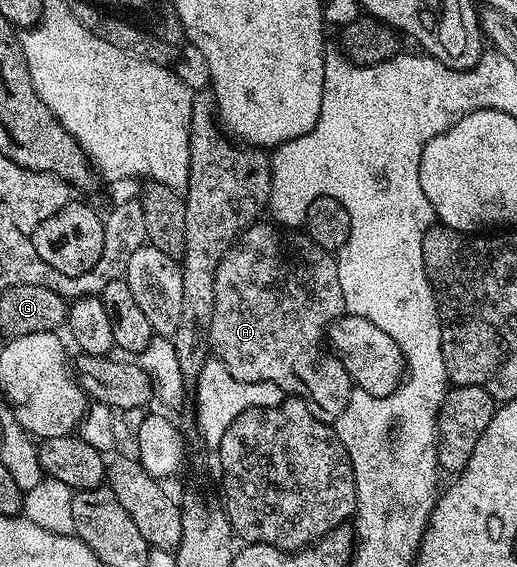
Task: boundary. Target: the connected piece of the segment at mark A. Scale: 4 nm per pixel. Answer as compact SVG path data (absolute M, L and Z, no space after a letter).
M264 220L256 221L247 227L241 235L241 241L237 248L232 248L221 260L221 264L217 268L217 280L215 287L217 288L217 304L213 304L213 324L211 325L211 349L214 357L223 362L229 372L237 380L242 382L272 382L283 389L284 395L302 398L304 402L315 407L324 415L331 415L332 418L338 417L343 413L344 408L349 404L353 383L349 372L345 368L345 364L339 359L339 355L325 349L325 339L328 337L331 325L338 318L343 317L345 311L343 308L343 293L341 292L341 280L337 276L337 258L334 253L325 248L321 248L321 244L317 244L312 238L308 238L306 233L299 232L295 238L295 246L289 239L283 238L283 234L275 226L270 226Z

